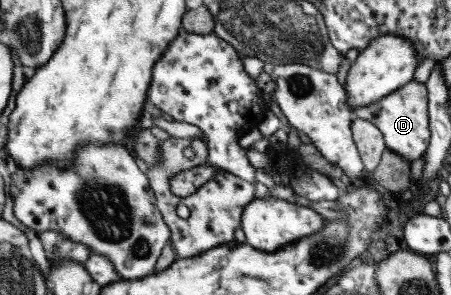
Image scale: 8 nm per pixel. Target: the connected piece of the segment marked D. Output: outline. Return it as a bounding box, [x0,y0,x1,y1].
[352,80,429,163]

